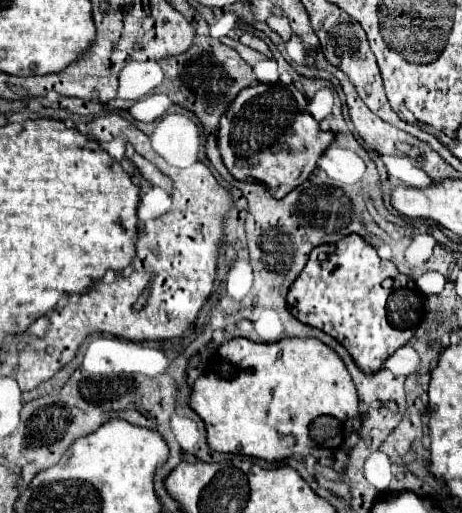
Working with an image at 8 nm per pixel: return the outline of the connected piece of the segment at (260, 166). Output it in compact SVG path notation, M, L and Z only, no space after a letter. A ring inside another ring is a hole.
M280 82L276 84L256 84L250 88L244 88L232 102L232 106L224 112L218 124L218 150L222 154L224 166L236 180L258 180L266 184L268 192L274 198L284 198L288 192L292 192L296 186L300 186L316 168L318 158L324 154L324 150L334 140L332 132L320 130L320 124L310 116L306 96L296 90L292 84L284 86Z

